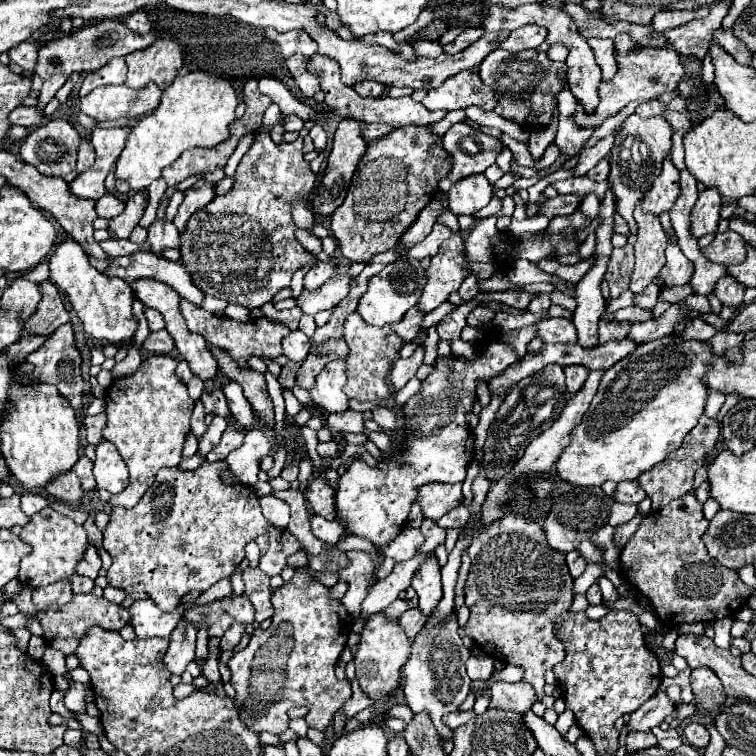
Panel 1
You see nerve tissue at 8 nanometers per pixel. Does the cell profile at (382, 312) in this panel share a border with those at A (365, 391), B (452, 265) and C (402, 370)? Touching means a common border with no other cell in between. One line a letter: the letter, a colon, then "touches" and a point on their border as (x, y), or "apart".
A: touches (370, 324)
B: touches (423, 287)
C: apart

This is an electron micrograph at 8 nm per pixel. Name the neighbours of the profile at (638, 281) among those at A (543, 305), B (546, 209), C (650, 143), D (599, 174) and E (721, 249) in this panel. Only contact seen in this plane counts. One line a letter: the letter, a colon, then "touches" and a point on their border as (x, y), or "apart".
A: apart
B: apart
C: touches (634, 218)
D: apart
E: apart

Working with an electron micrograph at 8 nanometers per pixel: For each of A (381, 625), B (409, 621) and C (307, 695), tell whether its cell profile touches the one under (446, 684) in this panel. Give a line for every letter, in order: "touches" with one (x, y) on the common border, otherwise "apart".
A: touches (404, 664)
B: touches (418, 632)
C: apart

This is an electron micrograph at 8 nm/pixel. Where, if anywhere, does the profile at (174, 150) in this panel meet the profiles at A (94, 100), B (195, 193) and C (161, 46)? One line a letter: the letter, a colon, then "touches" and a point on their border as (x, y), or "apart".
A: touches (155, 107)
B: apart
C: touches (169, 83)

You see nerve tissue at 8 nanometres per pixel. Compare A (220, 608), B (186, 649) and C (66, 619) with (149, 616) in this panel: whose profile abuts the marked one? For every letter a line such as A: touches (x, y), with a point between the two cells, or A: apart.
A: touches (187, 609)
B: touches (174, 628)
C: touches (129, 615)

